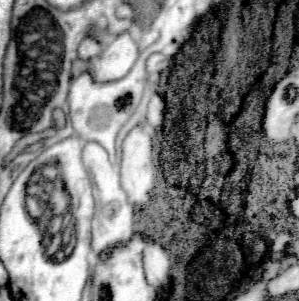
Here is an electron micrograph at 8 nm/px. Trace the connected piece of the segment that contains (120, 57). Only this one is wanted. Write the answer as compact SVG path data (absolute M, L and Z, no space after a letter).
M118 35L110 41L96 59L94 73L98 81L112 81L124 77L138 57L138 47L130 35Z

